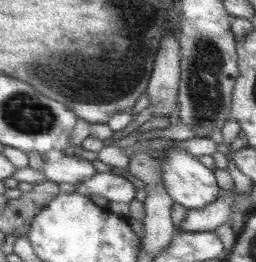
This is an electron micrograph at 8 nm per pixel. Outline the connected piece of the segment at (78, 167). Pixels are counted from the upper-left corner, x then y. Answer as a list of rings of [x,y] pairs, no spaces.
[[[48,156],[43,158],[43,168],[40,172],[45,179],[55,183],[77,184],[89,179],[95,174],[91,161],[79,156]]]

